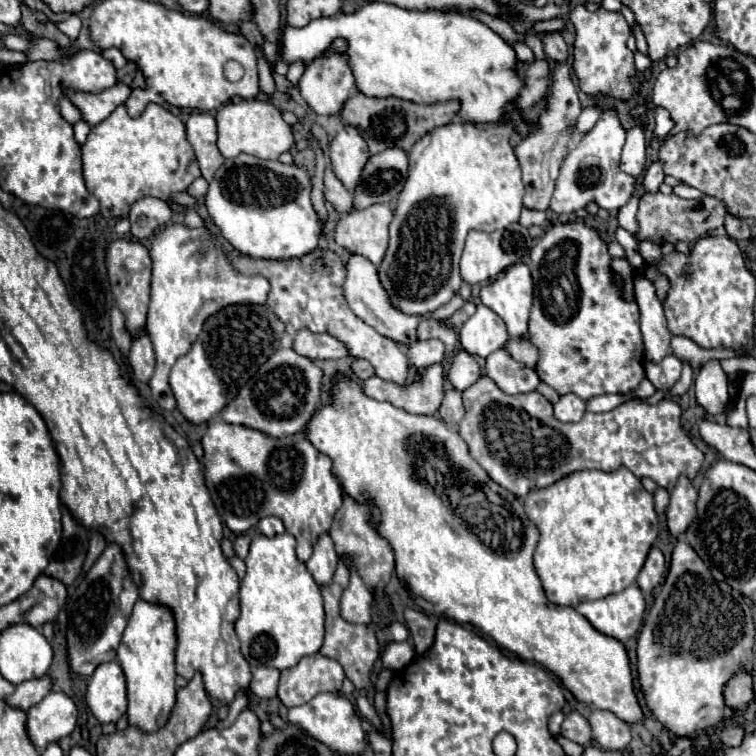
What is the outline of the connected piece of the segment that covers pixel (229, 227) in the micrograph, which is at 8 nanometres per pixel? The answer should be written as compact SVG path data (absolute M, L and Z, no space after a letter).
M249 154L229 158L215 172L205 206L221 236L241 254L267 260L301 258L317 248L321 224L311 206L311 180L295 164L259 160Z

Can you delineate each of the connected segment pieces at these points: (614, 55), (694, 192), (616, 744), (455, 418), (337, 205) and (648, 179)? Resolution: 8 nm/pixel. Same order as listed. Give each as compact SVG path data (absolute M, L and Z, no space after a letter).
M579 4L571 10L569 20L575 26L573 70L579 78L579 88L593 98L607 96L615 100L629 100L637 96L641 90L641 80L633 64L633 52L627 48L629 32L625 18L619 12L607 12L603 8L589 12L583 4Z
M684 183L674 186L673 193L685 199L702 199L706 196L706 194L700 190L690 187Z
M593 710L589 716L593 740L605 750L625 750L631 742L629 724L605 710Z
M447 390L445 398L441 402L441 408L439 408L439 416L449 426L455 426L455 424L459 424L463 414L465 414L465 410L463 410L463 402L461 402L461 392L459 390Z
M331 166L325 168L325 200L339 212L339 214L349 214L353 210L351 204L351 192L337 180L335 172Z
M653 162L653 164L647 168L645 178L643 178L641 184L643 184L645 192L657 192L659 186L663 184L663 178L665 178L665 174L663 174L663 166L661 166L661 162Z

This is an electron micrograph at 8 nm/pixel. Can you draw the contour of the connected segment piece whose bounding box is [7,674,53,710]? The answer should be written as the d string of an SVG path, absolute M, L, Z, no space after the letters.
M45 674L43 678L33 678L33 680L27 680L27 682L21 682L17 686L17 690L7 698L7 702L15 708L31 708L35 706L37 702L41 702L53 688L53 680L49 674Z

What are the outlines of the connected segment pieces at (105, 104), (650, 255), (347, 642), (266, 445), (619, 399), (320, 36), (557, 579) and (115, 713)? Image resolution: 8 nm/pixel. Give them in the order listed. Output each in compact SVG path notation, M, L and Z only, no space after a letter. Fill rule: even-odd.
M117 82L113 88L107 88L107 90L97 92L97 94L77 92L77 90L71 90L71 88L65 88L63 92L81 110L83 120L89 126L95 126L101 120L105 120L117 106L125 104L125 100L131 94L131 88L125 86L123 82Z
M645 240L645 242L639 244L639 252L641 252L641 256L645 258L647 264L651 264L651 262L657 262L659 264L661 262L661 256L663 256L661 248L657 244L649 242L649 240Z
M339 560L333 582L327 586L321 586L323 604L325 604L325 642L321 646L321 654L337 660L343 666L345 676L355 684L355 688L361 690L371 684L371 668L373 668L375 660L379 658L379 642L377 642L371 626L349 624L339 616L339 598L341 598L343 590L347 588L347 584L349 584L349 568L347 568L345 560Z
M213 420L205 436L201 438L205 450L205 484L225 524L235 534L243 534L249 528L253 528L253 516L259 520L265 516L277 516L283 520L285 530L297 538L297 556L303 562L309 560L313 552L313 544L317 542L319 534L329 532L335 510L339 510L343 500L341 484L331 472L333 468L331 458L319 452L305 436L307 436L305 432L299 432L287 438L271 438L255 428Z
M625 394L601 395L586 402L586 410L594 413L610 411L625 402Z
M367 2L365 6L361 6L359 10L351 12L351 14L339 14L339 16L327 16L327 18L315 18L311 20L307 26L303 28L295 28L295 26L285 26L283 32L281 32L281 38L279 38L279 58L285 62L285 64L293 64L297 60L303 60L305 64L313 62L315 58L323 56L329 52L333 40L345 40L347 42L347 62L351 66L351 72L355 76L355 88L359 92L363 92L365 96L371 96L371 98L389 98L389 96L395 96L395 98L401 98L401 100L411 100L411 102L419 102L419 104L433 104L433 102L443 102L443 100L461 100L463 102L463 108L461 108L461 118L465 120L471 120L471 122L477 122L477 124L495 124L495 122L503 122L503 106L513 102L519 94L519 90L523 88L519 76L515 74L513 66L517 62L517 56L513 52L513 48L497 34L493 32L489 26L485 26L483 22L475 20L473 16L467 16L467 14L459 14L459 12L443 12L443 10L405 10L405 8L399 8L399 6L393 6L393 4L385 4L385 2Z
M625 466L615 472L571 472L543 490L531 490L523 498L523 508L541 536L535 548L537 576L541 578L547 598L557 606L577 606L579 602L605 598L631 586L659 532L653 496L641 486L641 480Z
M117 660L97 666L87 692L87 704L101 724L117 722L127 712L125 676Z

